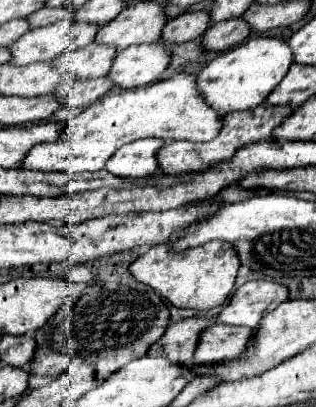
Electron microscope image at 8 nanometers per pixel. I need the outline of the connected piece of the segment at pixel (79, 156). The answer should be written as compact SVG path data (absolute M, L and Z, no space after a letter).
M179 72L167 80L157 80L135 90L117 90L95 104L91 104L77 118L67 120L57 142L37 144L25 156L23 166L27 170L43 172L97 172L103 170L107 160L123 146L141 138L163 140L189 140L207 142L219 134L219 112L207 108L195 92L195 74Z

